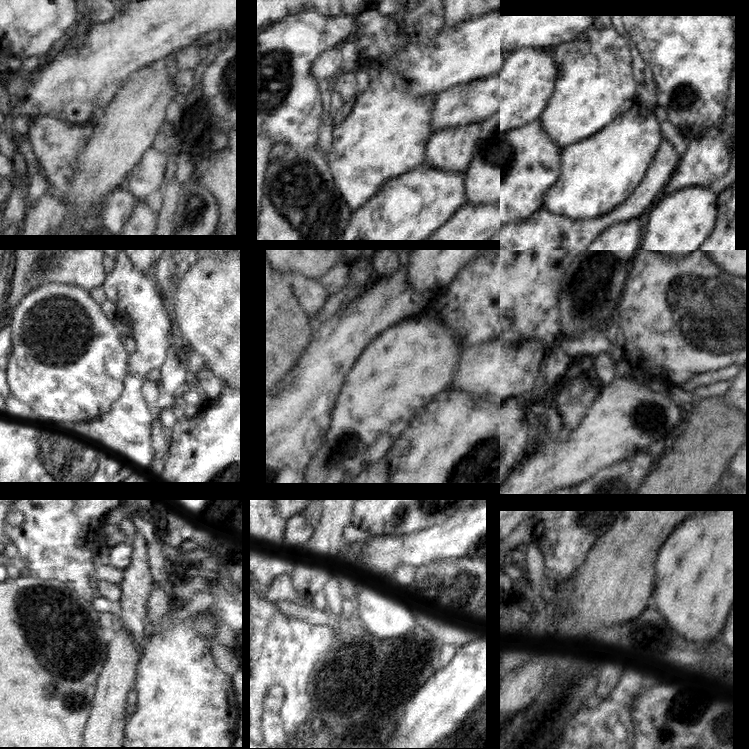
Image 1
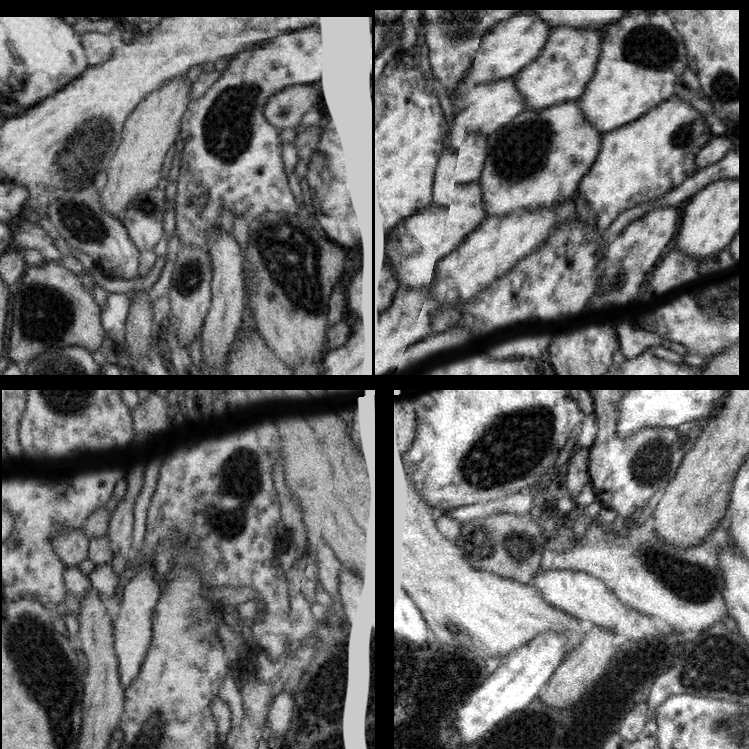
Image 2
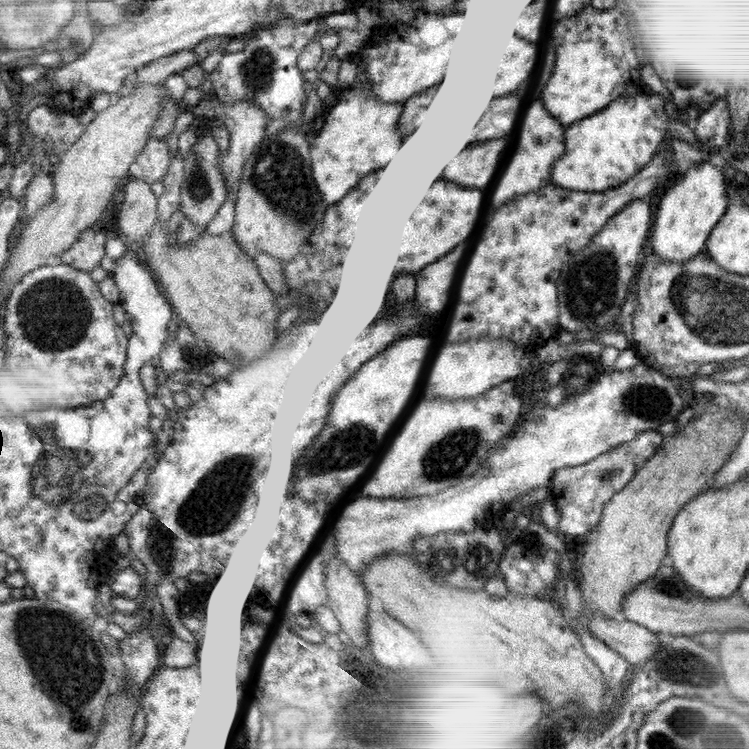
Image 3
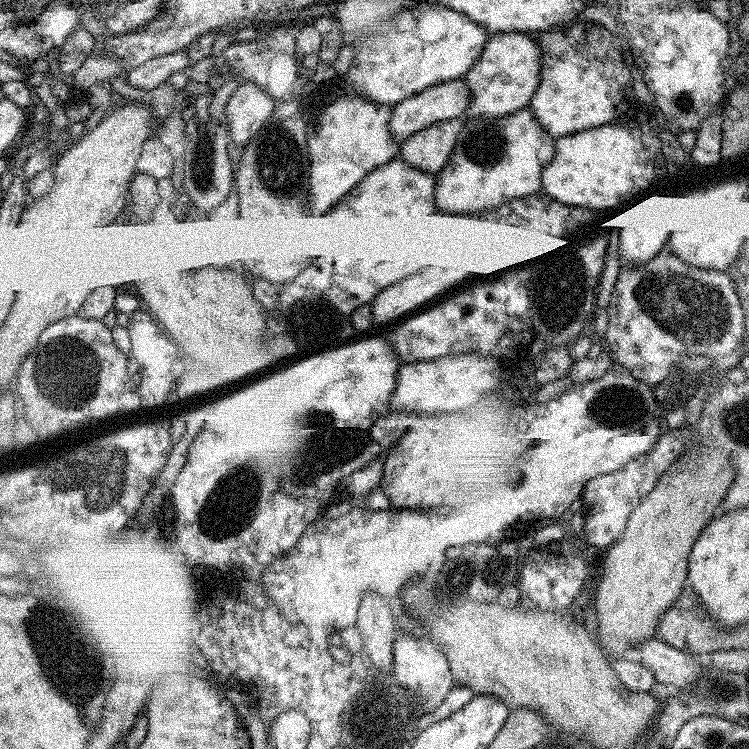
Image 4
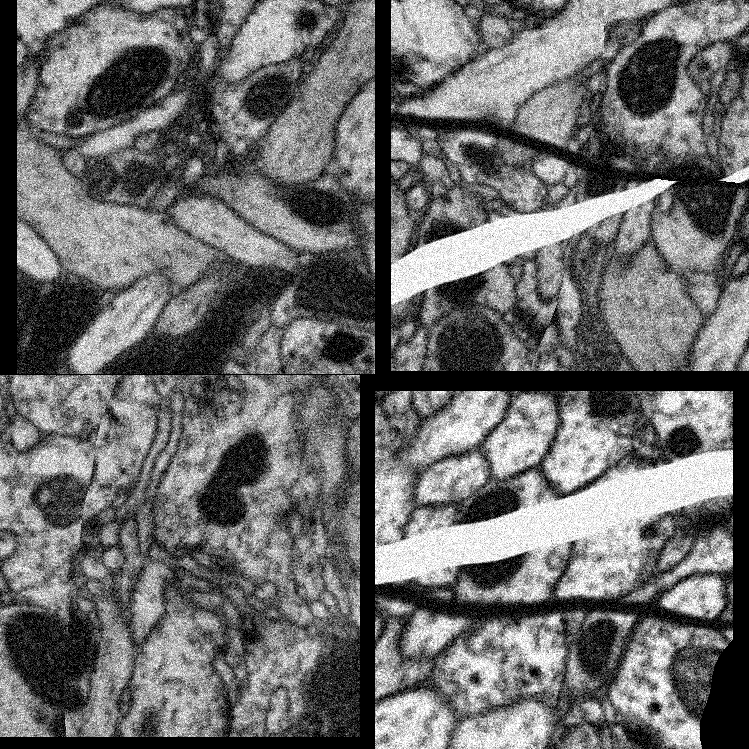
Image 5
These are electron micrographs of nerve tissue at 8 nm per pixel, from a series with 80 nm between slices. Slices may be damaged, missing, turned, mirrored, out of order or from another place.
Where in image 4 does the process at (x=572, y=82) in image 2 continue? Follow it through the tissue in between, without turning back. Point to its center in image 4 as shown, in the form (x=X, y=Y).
(x=509, y=70)

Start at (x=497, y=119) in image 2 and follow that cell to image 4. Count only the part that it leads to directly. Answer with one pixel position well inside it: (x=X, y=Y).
(x=450, y=101)

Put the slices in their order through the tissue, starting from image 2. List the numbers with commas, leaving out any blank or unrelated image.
2, 5, 1, 3, 4

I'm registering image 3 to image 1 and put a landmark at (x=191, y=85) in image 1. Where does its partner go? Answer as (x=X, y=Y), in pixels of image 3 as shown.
(x=195, y=84)

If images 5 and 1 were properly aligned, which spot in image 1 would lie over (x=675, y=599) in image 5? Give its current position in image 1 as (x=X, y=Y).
(x=670, y=209)

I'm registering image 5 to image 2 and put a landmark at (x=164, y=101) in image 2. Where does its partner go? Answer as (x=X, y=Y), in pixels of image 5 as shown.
(x=568, y=85)

